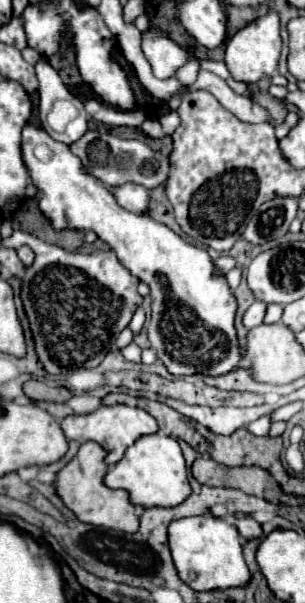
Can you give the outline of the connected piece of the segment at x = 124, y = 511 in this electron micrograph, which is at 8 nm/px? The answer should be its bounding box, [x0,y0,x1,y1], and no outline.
[54,442,140,532]

